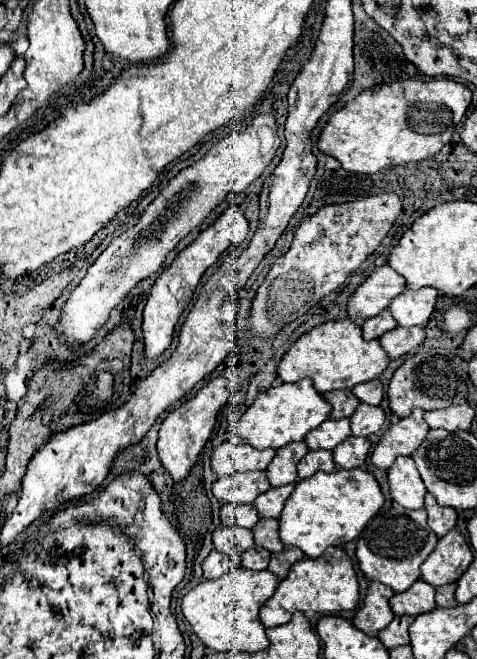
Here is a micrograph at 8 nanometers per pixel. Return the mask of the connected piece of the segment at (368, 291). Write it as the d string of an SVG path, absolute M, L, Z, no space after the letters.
M389 265L377 267L365 279L365 283L361 283L351 295L347 303L347 317L371 319L379 315L383 309L387 309L391 299L403 291L405 291L405 279L395 269L391 269Z

